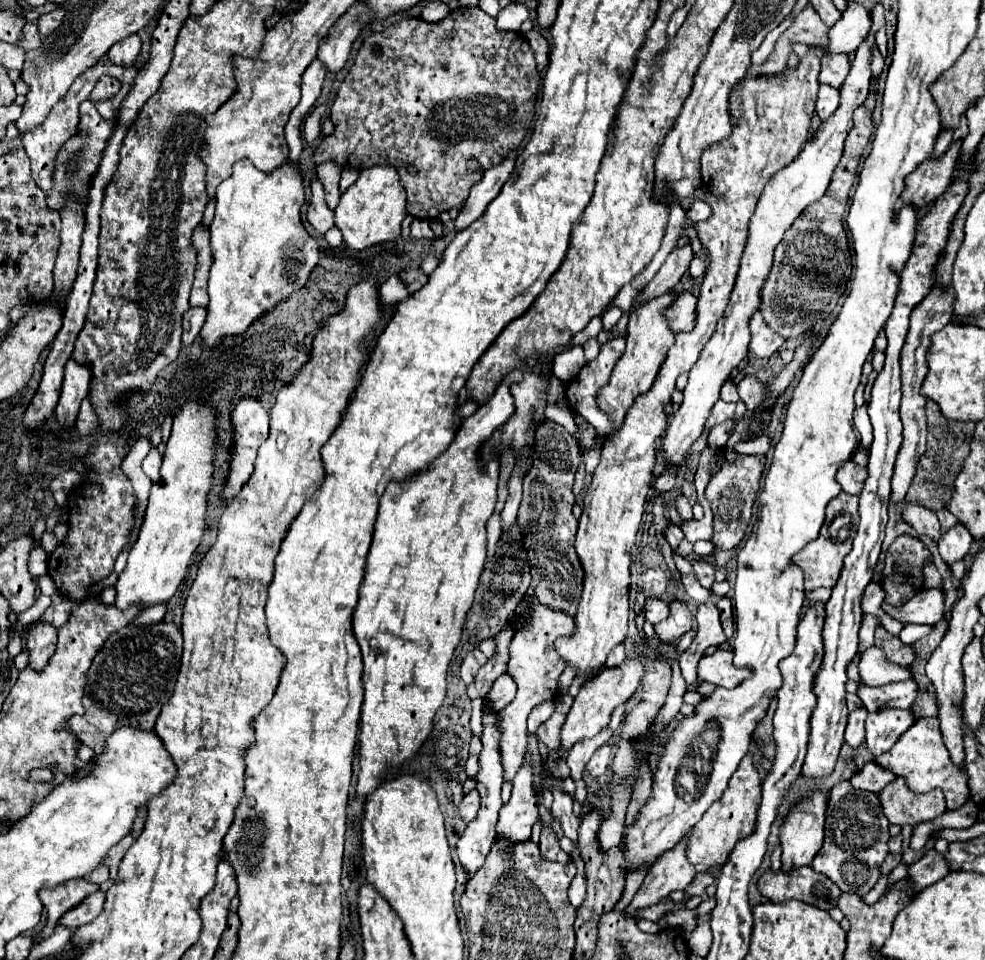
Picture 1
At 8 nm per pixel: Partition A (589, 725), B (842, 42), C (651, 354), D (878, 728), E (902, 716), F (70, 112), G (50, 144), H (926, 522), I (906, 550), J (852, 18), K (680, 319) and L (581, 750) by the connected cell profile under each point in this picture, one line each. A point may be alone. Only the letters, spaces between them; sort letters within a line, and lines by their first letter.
A
B J
C
D E
F G
H
I
K
L

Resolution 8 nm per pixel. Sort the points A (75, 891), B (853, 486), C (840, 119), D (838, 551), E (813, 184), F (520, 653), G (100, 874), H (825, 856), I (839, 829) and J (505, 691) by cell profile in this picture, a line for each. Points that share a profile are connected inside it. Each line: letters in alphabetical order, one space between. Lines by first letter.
A
B
C E
D
F
G
H I
J

